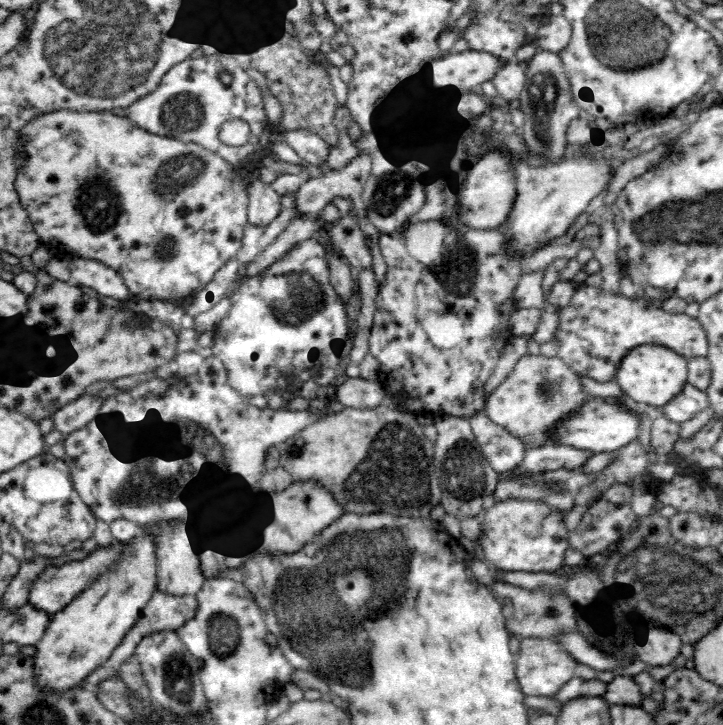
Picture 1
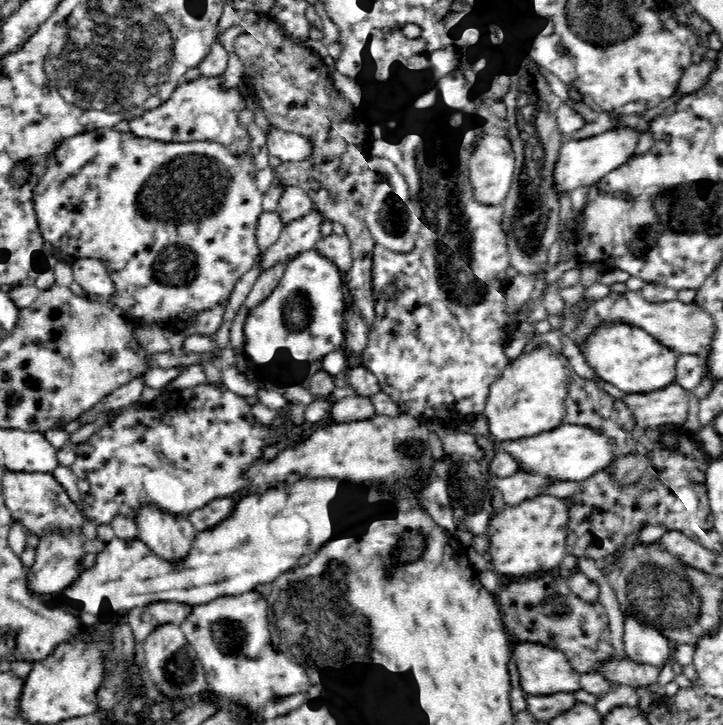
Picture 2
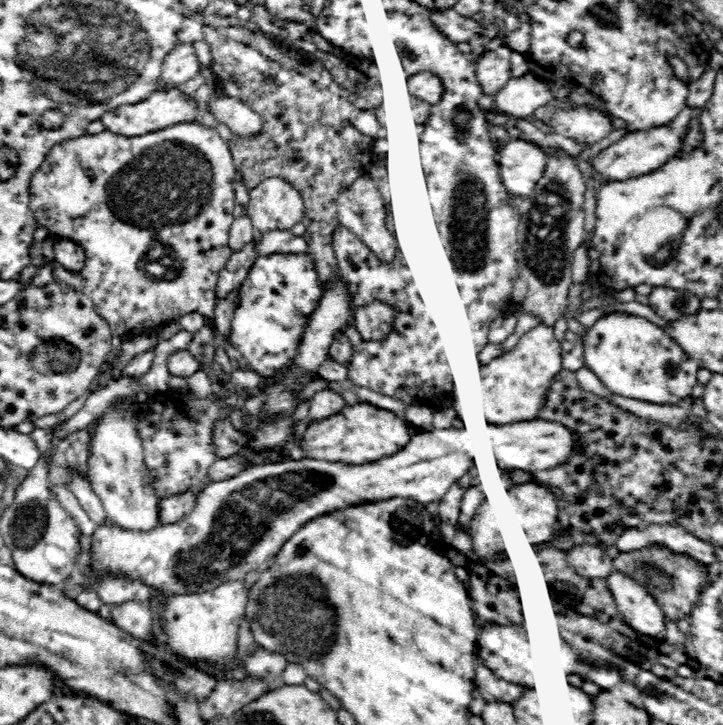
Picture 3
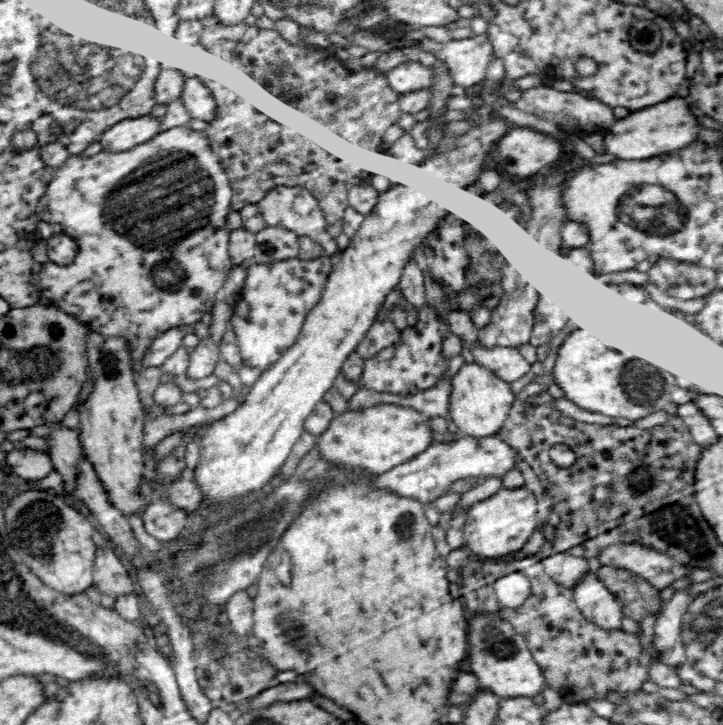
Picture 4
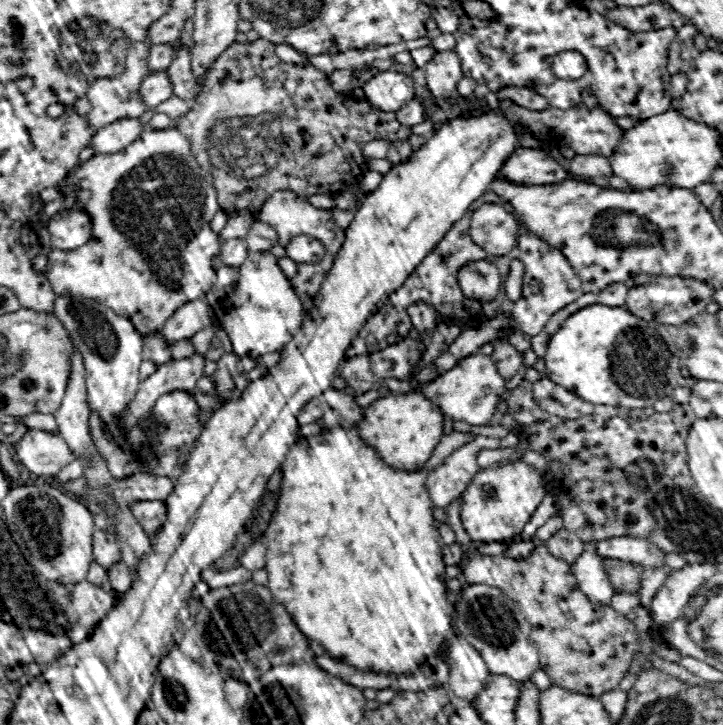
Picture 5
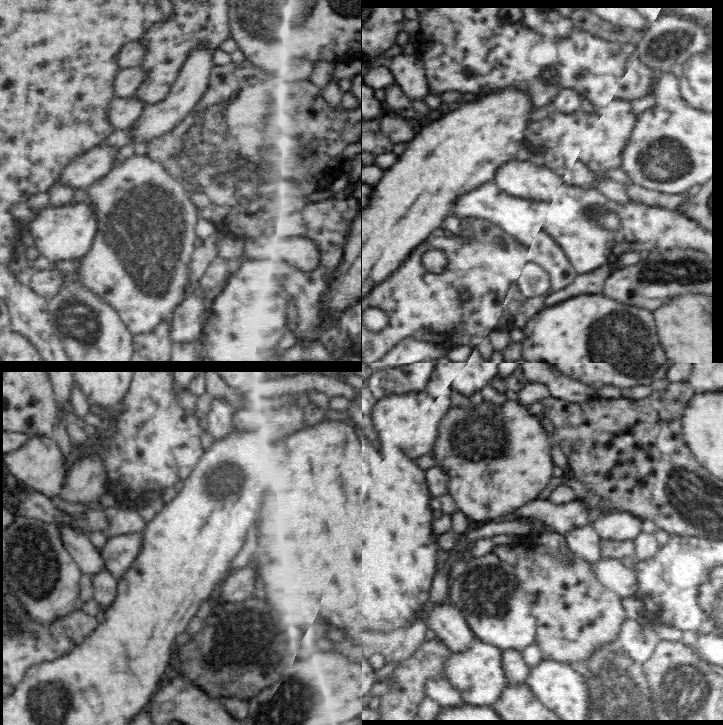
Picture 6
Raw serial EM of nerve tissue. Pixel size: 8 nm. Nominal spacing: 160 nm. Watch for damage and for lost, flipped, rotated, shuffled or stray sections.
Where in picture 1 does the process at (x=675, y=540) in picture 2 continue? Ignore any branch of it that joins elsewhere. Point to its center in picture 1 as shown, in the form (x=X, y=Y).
(x=696, y=532)

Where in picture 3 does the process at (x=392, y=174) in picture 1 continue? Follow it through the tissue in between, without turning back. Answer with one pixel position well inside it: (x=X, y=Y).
(x=360, y=209)

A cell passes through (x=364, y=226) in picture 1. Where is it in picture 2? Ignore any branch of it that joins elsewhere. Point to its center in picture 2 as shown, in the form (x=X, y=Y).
(x=300, y=236)

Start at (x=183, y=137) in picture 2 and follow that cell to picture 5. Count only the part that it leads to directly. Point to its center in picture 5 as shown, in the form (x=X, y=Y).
(x=110, y=140)

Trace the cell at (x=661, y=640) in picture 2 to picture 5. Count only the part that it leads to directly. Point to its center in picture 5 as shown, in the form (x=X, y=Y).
(x=588, y=568)

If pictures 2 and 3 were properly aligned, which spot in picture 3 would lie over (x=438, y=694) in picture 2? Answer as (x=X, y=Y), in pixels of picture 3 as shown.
(x=418, y=686)

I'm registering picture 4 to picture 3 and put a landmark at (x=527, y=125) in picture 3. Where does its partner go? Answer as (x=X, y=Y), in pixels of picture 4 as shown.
(x=521, y=112)

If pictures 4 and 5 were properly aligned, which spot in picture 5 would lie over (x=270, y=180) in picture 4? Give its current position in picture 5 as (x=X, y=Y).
(x=272, y=176)

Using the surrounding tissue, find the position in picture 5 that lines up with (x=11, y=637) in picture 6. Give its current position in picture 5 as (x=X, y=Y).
(x=14, y=613)

